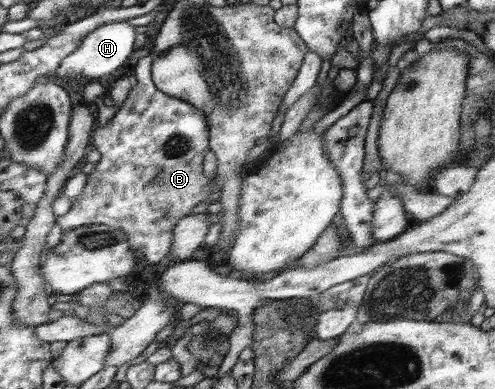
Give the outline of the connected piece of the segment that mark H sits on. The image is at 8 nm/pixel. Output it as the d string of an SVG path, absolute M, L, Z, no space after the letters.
M129 20L101 25L100 28L93 30L89 35L85 36L83 43L75 52L65 57L53 76L61 77L64 81L78 80L81 77L87 77L90 81L97 79L110 81L119 73L119 67L133 53L135 35L137 35L137 31L129 23Z

